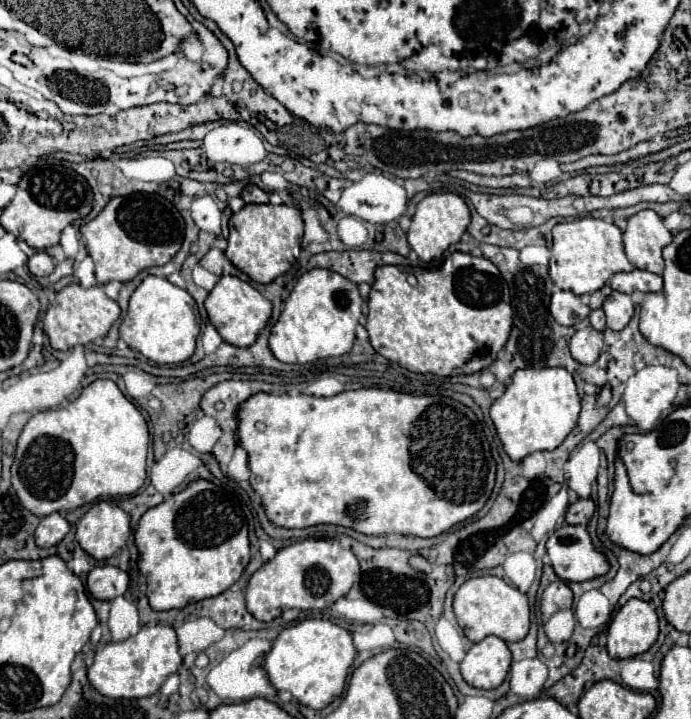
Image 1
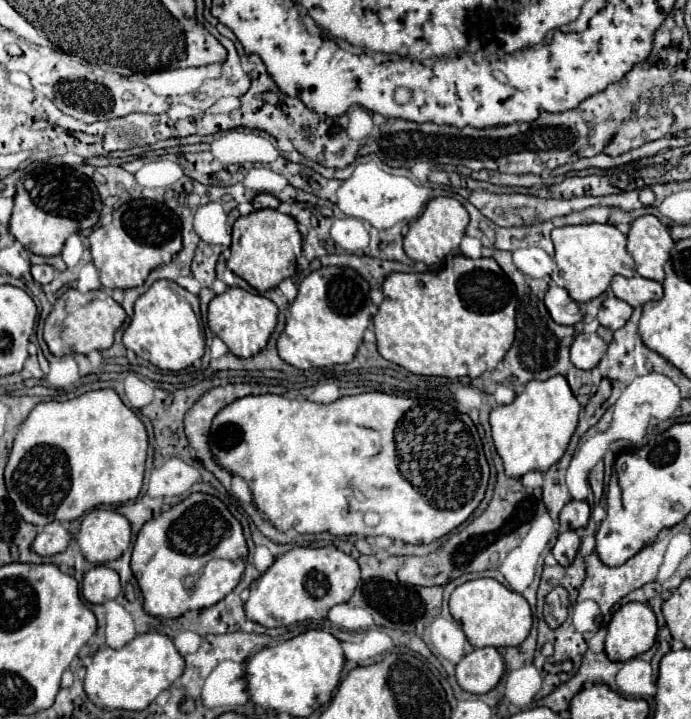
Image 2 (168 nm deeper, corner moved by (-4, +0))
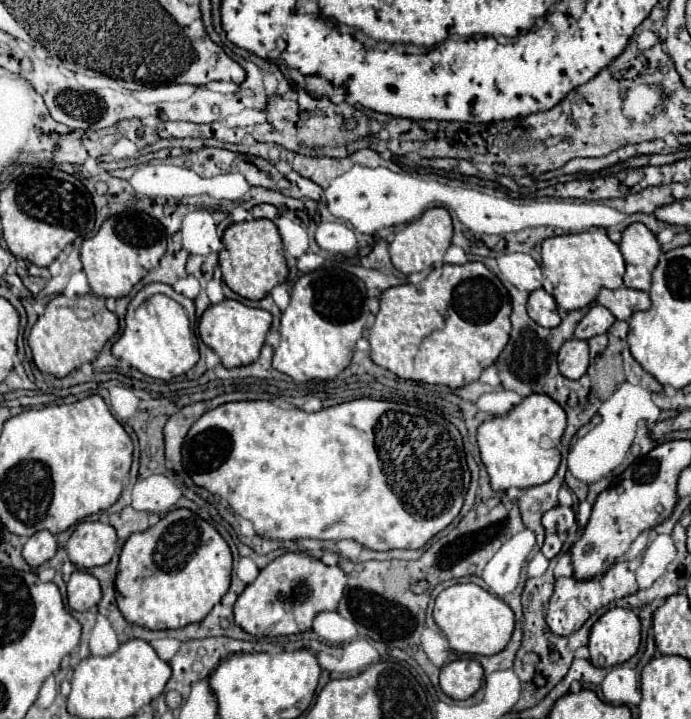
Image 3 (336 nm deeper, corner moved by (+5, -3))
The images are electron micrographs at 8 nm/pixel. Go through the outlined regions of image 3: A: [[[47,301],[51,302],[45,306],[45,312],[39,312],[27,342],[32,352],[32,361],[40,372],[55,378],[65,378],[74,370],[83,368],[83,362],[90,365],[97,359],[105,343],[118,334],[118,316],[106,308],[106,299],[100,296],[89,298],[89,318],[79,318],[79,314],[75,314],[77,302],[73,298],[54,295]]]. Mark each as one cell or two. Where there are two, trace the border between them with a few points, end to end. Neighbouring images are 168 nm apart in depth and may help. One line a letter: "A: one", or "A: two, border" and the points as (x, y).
A: one

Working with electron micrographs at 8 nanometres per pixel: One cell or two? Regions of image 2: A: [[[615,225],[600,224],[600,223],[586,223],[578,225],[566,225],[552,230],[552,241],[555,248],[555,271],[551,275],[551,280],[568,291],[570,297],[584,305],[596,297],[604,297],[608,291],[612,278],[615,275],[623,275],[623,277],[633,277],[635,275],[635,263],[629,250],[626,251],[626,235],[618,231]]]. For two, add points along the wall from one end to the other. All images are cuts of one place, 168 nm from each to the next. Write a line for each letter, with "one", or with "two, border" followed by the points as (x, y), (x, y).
A: one

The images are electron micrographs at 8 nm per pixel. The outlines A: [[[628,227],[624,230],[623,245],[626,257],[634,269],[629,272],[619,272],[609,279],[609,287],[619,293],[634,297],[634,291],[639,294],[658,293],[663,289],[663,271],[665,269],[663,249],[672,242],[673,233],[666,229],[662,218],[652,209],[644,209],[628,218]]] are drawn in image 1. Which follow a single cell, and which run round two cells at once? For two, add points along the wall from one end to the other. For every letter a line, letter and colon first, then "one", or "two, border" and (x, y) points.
A: two, border (634, 268), (641, 268), (661, 275)

